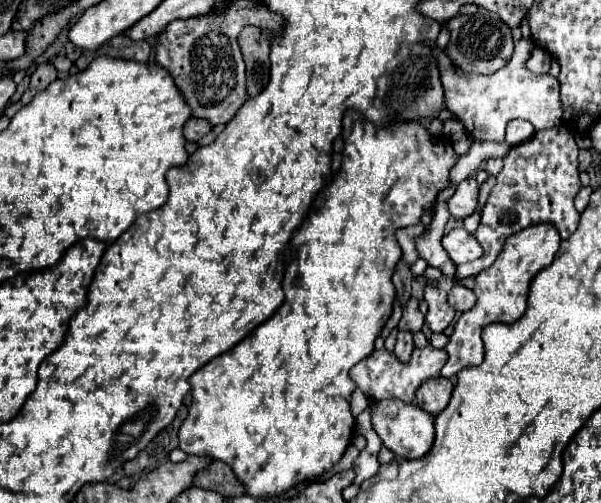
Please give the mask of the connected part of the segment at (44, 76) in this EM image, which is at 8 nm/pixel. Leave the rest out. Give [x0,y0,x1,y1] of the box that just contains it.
[21,62,57,104]

